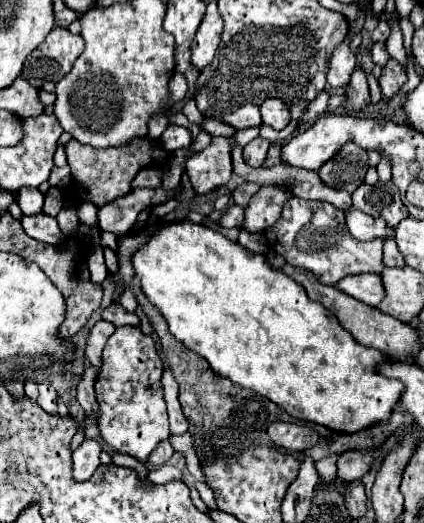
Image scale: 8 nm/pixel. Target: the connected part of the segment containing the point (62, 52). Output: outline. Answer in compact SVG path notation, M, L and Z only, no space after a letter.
M54 27L48 33L46 41L26 57L22 77L38 89L46 81L58 83L72 69L82 51L84 39L80 35L72 35L64 27Z

